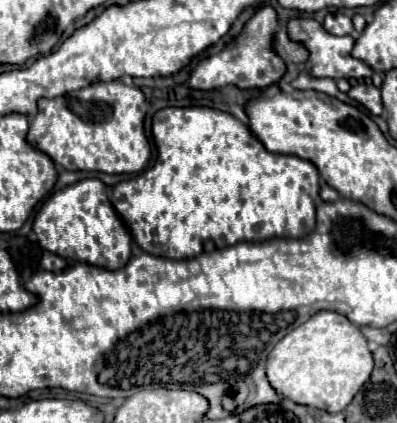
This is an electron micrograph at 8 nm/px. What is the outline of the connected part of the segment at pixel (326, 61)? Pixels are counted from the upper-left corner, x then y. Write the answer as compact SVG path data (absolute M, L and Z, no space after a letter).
M289 18L287 22L287 34L293 42L297 44L303 44L305 50L309 52L309 64L311 64L311 70L309 74L313 78L333 78L333 80L339 80L339 78L369 78L373 72L367 64L363 64L361 60L353 58L351 56L351 48L353 48L353 38L351 36L333 36L333 34L327 34L323 30L323 26L313 20L313 18Z

